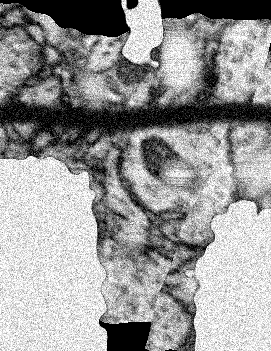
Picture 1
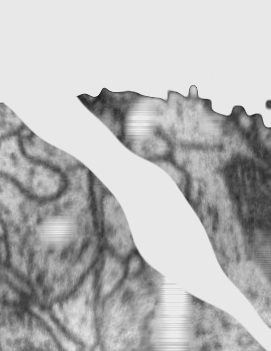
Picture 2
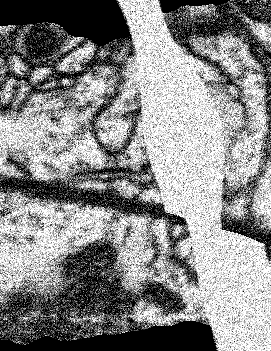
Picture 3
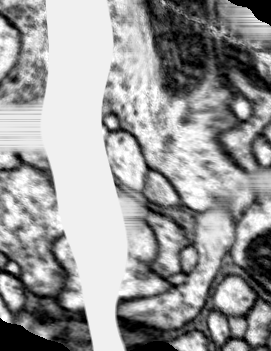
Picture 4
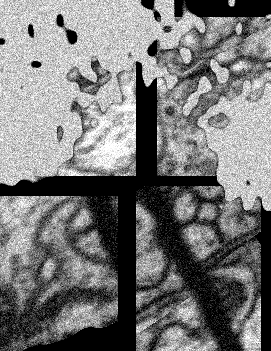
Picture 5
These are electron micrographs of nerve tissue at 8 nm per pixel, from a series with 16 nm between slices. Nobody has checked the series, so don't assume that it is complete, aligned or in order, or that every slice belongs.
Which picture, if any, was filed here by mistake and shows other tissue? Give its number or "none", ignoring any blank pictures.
1

